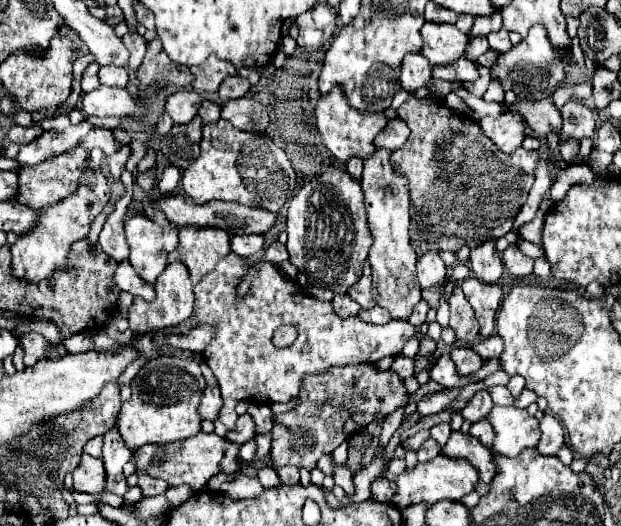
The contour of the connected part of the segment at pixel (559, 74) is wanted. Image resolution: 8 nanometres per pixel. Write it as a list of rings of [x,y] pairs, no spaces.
[[[534,25],[528,33],[526,39],[522,39],[518,45],[514,45],[510,51],[502,53],[496,61],[496,65],[492,67],[492,77],[500,77],[504,89],[514,89],[518,99],[524,97],[532,97],[532,99],[542,99],[542,97],[550,97],[550,91],[554,91],[568,75],[568,63],[566,59],[560,57],[558,47],[554,47],[554,43],[548,37],[546,27],[542,25]]]

